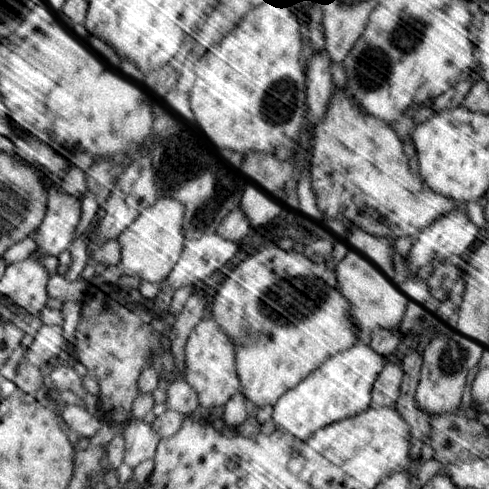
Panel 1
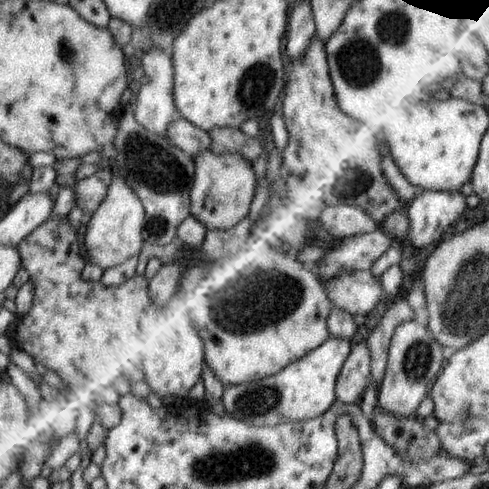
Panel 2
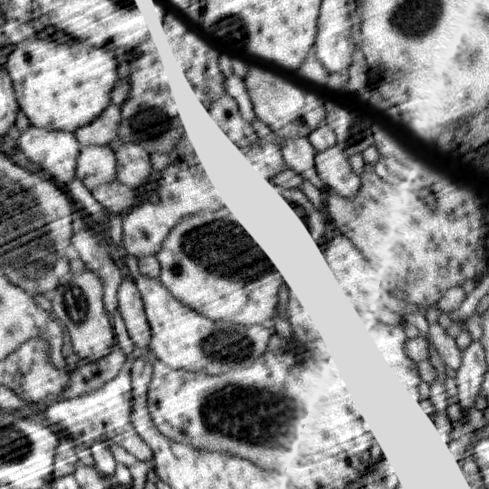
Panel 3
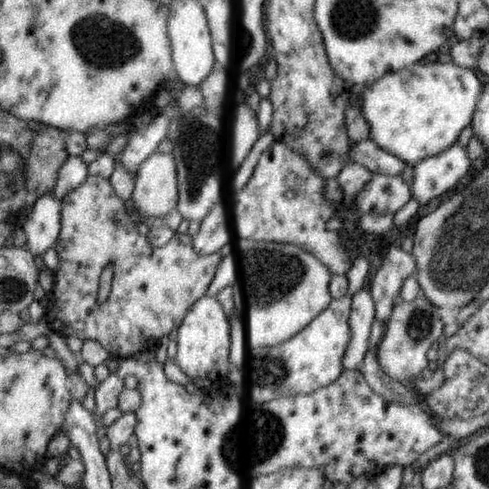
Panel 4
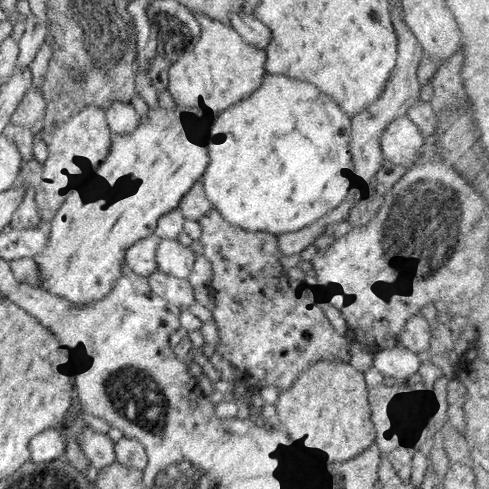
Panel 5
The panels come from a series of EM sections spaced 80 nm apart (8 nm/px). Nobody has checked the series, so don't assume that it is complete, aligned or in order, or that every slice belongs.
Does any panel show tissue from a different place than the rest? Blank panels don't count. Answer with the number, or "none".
5

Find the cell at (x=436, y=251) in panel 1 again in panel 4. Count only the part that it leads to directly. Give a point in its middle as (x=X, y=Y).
(x=439, y=174)

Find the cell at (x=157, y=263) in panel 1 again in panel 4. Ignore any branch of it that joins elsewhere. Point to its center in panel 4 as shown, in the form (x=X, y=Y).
(x=155, y=194)

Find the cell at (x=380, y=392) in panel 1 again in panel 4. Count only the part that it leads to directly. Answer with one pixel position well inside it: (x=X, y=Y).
(x=362, y=314)

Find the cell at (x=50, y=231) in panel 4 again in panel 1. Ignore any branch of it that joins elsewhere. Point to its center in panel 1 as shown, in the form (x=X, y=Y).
(x=19, y=297)

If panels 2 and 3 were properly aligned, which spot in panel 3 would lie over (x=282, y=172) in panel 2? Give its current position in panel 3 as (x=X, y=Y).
(x=222, y=89)

